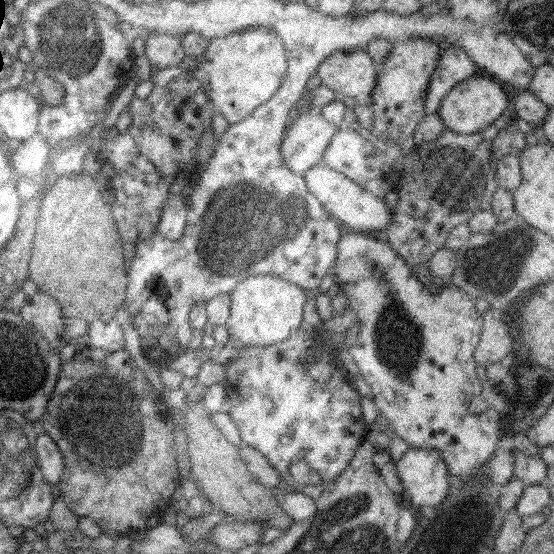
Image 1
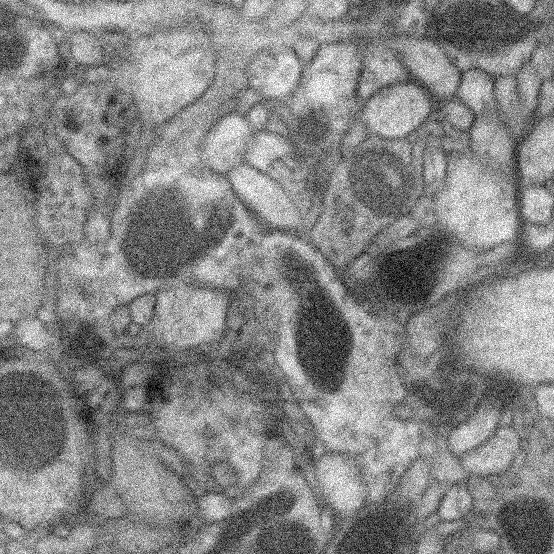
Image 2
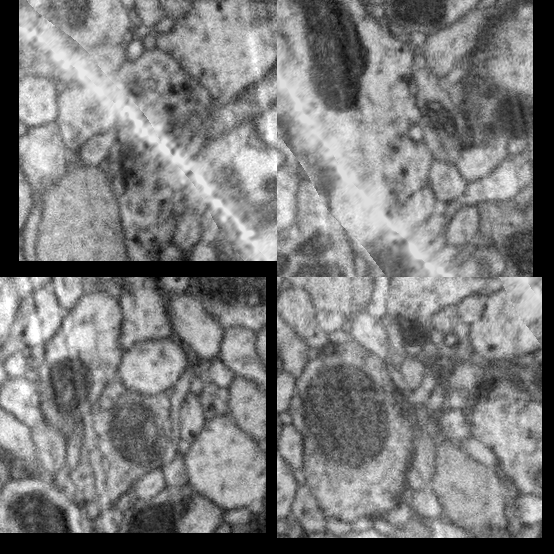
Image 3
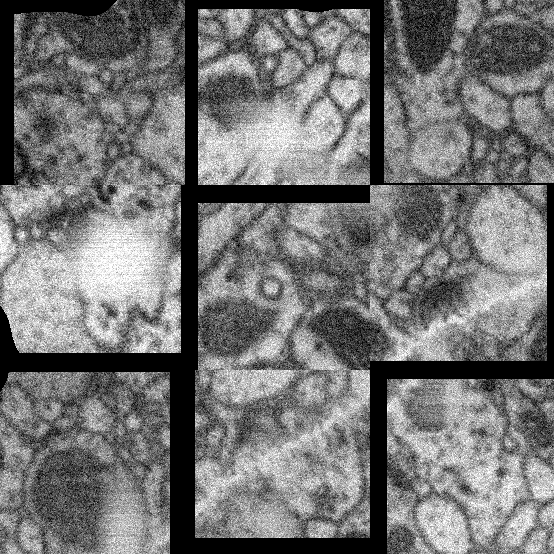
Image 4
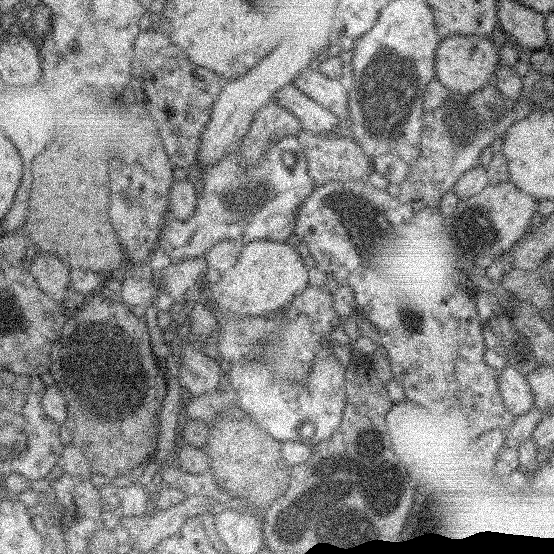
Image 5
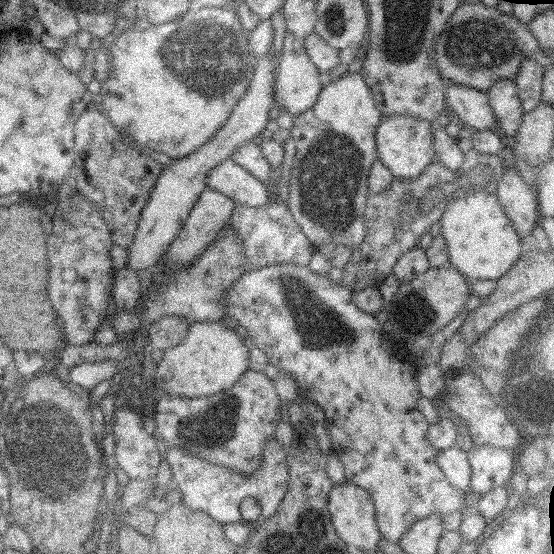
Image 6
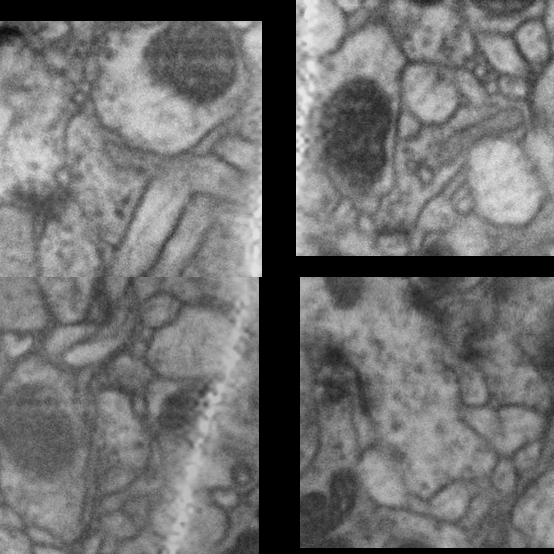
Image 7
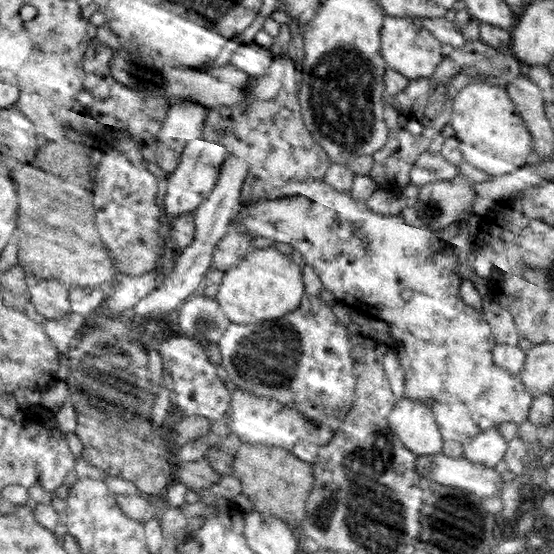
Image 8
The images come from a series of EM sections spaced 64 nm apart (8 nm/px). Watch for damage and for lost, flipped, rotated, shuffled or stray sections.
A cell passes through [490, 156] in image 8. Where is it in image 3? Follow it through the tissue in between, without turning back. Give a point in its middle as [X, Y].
[223, 465]

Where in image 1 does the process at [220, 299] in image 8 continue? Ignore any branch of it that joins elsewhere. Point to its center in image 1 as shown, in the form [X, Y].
[266, 309]

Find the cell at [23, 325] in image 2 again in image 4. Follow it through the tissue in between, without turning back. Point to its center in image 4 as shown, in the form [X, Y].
[93, 415]

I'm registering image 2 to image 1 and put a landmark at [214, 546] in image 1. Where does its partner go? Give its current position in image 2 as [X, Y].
[136, 546]

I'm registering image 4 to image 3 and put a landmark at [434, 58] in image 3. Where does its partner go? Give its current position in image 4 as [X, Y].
[491, 347]

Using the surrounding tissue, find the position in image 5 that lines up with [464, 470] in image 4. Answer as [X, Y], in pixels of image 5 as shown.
[443, 378]

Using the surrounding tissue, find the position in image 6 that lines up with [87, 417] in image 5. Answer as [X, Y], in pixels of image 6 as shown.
[31, 496]

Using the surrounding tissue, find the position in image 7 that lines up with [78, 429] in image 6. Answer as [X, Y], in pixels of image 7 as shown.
[69, 409]

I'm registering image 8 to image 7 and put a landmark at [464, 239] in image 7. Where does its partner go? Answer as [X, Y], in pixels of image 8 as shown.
[459, 188]

